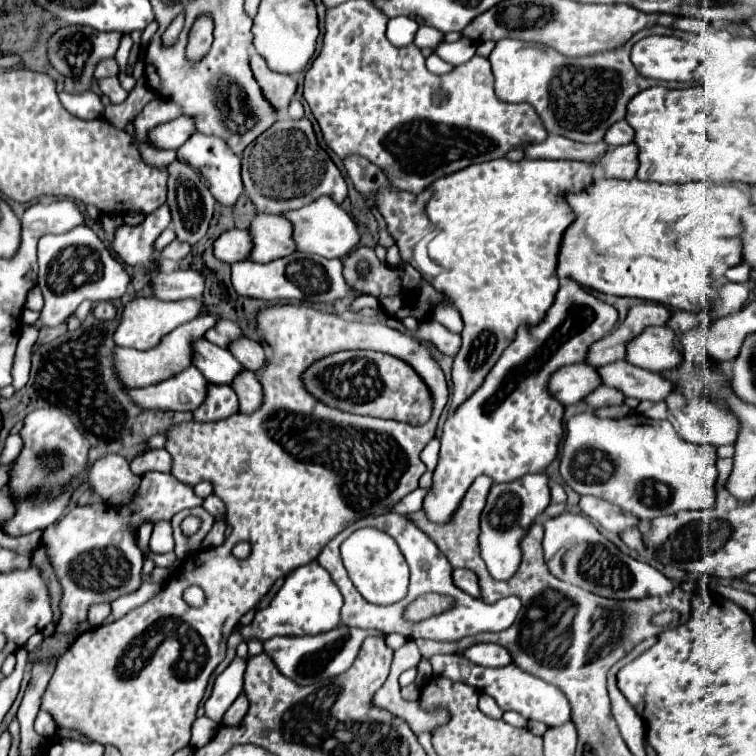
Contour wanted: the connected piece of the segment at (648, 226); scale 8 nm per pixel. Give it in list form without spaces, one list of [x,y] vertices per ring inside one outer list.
[[[600,176],[582,194],[570,194],[568,202],[570,202],[572,210],[576,212],[576,220],[574,220],[572,228],[568,228],[568,232],[566,232],[566,236],[562,240],[560,254],[558,254],[558,276],[560,278],[572,278],[572,280],[580,282],[584,288],[590,288],[590,290],[596,290],[596,292],[604,292],[604,294],[652,300],[652,302],[660,302],[660,304],[666,304],[666,306],[672,306],[672,308],[678,308],[678,310],[700,312],[700,310],[704,310],[704,302],[708,298],[714,298],[716,286],[724,284],[724,279],[726,279],[724,278],[724,272],[728,270],[728,266],[720,260],[720,252],[722,252],[724,242],[732,240],[732,238],[738,238],[742,233],[740,221],[732,216],[728,210],[736,208],[736,204],[750,202],[750,194],[746,190],[742,190],[738,184],[728,184],[728,182],[722,182],[722,184],[714,184],[714,182],[656,184],[656,182],[642,182],[642,180],[636,180],[636,178],[634,180],[606,180],[606,178]]]

